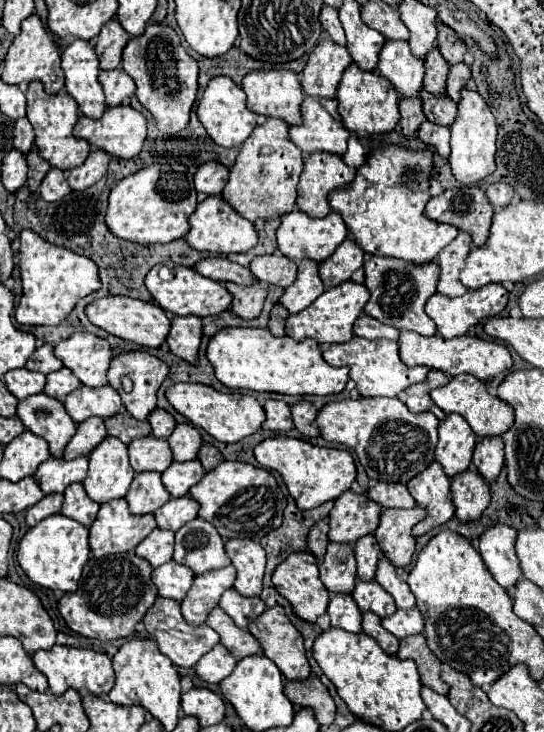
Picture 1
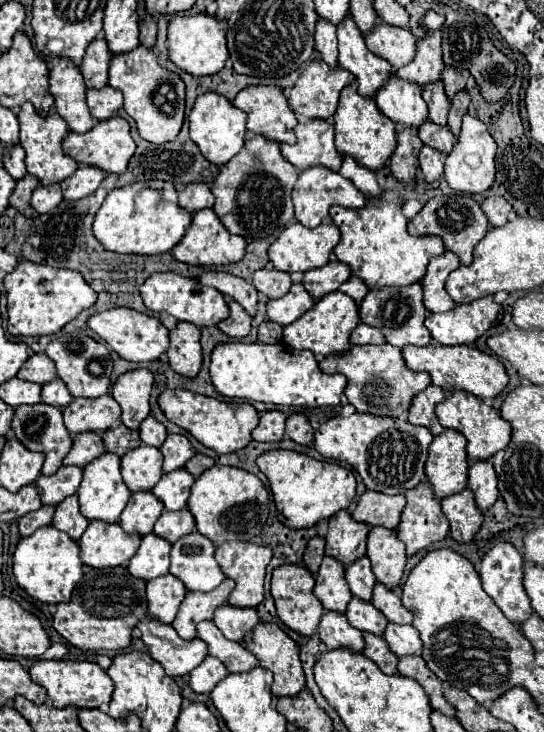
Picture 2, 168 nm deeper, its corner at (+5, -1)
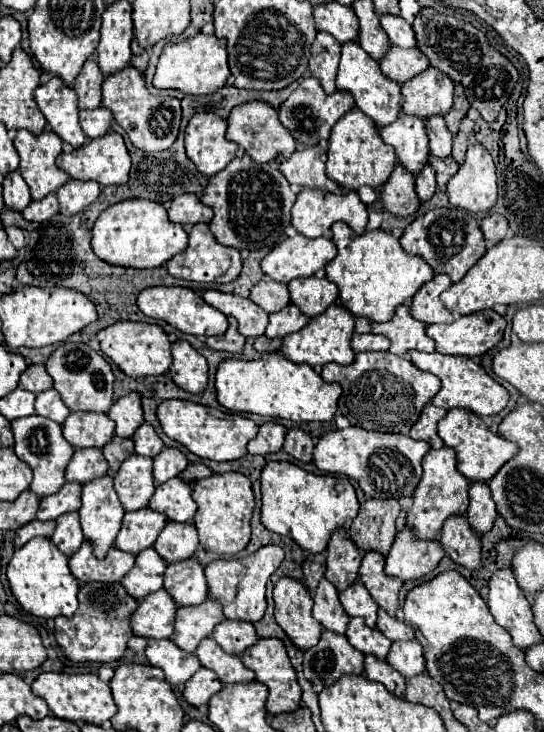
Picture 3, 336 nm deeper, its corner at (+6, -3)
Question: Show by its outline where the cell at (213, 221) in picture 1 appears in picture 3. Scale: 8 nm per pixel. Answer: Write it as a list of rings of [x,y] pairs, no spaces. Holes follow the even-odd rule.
[[[195,224],[189,230],[189,244],[183,252],[175,254],[169,262],[167,262],[167,272],[175,278],[181,280],[191,280],[191,282],[217,282],[217,284],[229,284],[233,282],[239,272],[241,272],[241,256],[239,250],[235,248],[227,248],[215,242],[215,236],[211,234],[207,224]]]

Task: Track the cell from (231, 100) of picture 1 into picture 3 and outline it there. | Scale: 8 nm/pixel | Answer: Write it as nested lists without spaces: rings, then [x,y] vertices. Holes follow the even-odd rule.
[[[211,112],[195,114],[185,128],[185,154],[205,176],[221,172],[237,154],[237,146],[225,138],[227,122]]]

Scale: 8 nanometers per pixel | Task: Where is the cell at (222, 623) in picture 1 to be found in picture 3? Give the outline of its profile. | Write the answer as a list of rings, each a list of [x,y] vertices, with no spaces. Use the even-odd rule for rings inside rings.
[[[205,638],[195,654],[199,656],[201,666],[213,670],[223,684],[245,684],[255,680],[255,674],[245,668],[241,658],[223,652],[213,638]]]

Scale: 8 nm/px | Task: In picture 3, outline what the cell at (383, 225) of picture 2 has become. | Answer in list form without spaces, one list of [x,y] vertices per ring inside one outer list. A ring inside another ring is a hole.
[[[343,222],[333,224],[331,232],[337,256],[327,264],[325,278],[337,284],[341,304],[353,316],[361,316],[371,322],[389,320],[399,304],[411,300],[415,292],[435,276],[427,262],[423,262],[419,256],[409,256],[403,252],[399,240],[393,238],[391,232],[377,230],[357,236]]]

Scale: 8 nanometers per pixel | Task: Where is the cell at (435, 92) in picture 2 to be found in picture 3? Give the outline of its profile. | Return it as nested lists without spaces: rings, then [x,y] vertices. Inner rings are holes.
[[[429,118],[427,120],[427,136],[429,136],[429,150],[437,158],[449,158],[451,156],[451,144],[453,136],[449,128],[445,126],[443,118]]]

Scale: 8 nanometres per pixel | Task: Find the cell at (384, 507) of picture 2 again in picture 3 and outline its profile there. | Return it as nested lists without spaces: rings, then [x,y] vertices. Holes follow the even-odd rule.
[[[393,498],[387,500],[367,500],[361,504],[357,518],[349,528],[349,538],[363,552],[389,554],[395,540],[395,520],[401,508]]]

